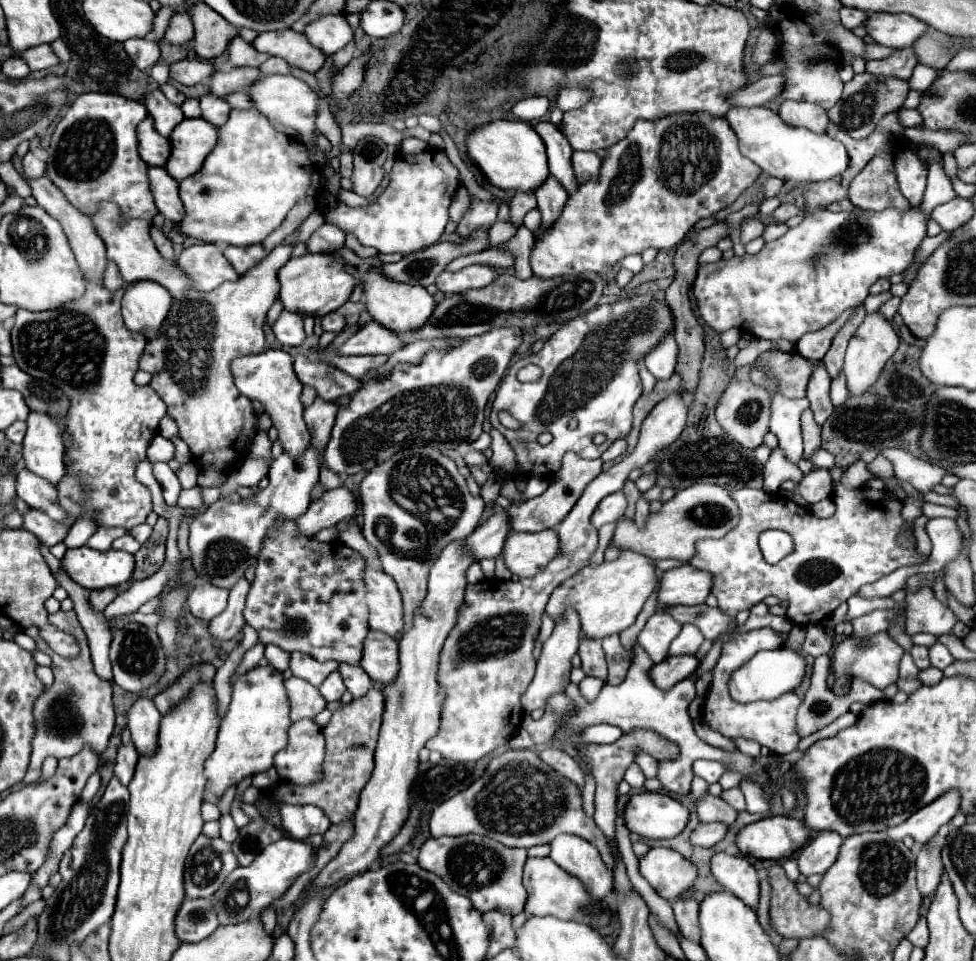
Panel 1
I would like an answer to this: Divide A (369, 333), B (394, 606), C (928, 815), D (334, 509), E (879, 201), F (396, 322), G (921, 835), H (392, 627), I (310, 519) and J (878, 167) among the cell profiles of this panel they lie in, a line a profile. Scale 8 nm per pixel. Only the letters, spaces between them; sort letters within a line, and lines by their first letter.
A
B H
C G
D I
E J
F

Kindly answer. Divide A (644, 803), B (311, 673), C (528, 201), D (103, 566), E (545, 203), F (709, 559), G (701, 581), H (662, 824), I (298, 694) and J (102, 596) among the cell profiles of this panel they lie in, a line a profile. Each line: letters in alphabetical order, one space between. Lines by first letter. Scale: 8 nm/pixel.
A H
B
C
D
E
F
G
I
J

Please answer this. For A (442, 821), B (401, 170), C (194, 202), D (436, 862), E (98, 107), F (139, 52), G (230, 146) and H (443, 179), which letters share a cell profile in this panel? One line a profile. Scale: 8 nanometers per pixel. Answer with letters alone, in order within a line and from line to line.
A
B H
C G
D
E
F

